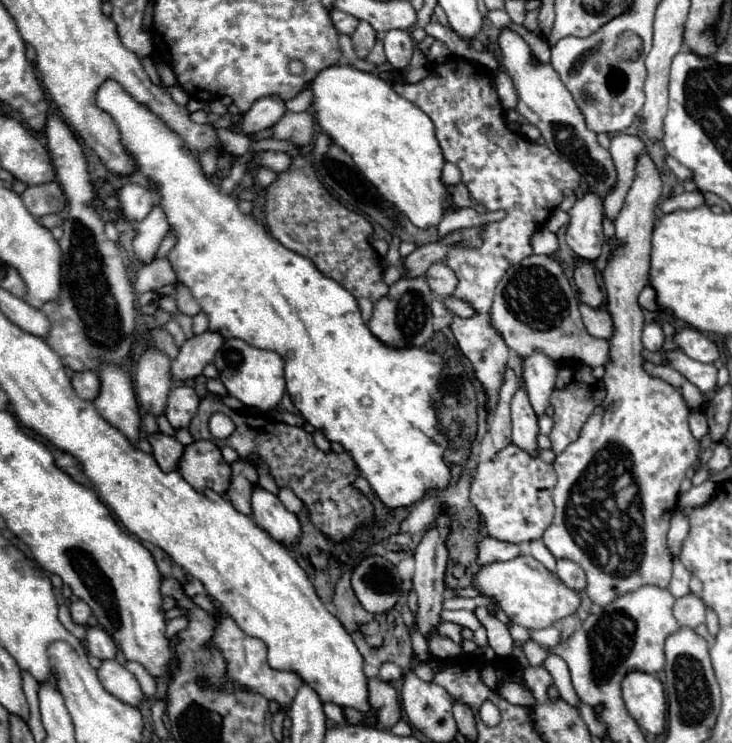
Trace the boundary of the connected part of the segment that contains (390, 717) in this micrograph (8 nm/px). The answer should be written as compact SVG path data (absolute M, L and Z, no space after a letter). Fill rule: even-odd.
M369 679L369 703L383 727L391 727L401 719L397 693L389 683L381 679Z

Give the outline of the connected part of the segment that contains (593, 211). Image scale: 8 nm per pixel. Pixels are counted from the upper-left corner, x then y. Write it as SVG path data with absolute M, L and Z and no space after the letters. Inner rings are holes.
M589 189L567 211L571 221L567 225L567 245L577 257L595 261L603 245L603 201Z

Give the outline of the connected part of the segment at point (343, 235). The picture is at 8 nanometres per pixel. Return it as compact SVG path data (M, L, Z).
M305 155L291 157L291 167L279 173L277 181L267 187L265 221L281 245L311 259L325 277L355 295L365 323L371 319L375 303L385 297L389 289L383 283L381 259L369 243L373 229L363 215L345 209L325 191Z

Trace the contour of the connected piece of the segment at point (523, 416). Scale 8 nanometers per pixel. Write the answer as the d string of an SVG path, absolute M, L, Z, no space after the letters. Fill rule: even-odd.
M515 357L511 363L511 369L515 371L519 379L519 387L511 399L511 429L513 429L513 443L521 449L527 449L527 453L537 455L537 443L535 437L539 433L537 417L531 409L531 403L527 399L527 391L523 389L523 357Z

